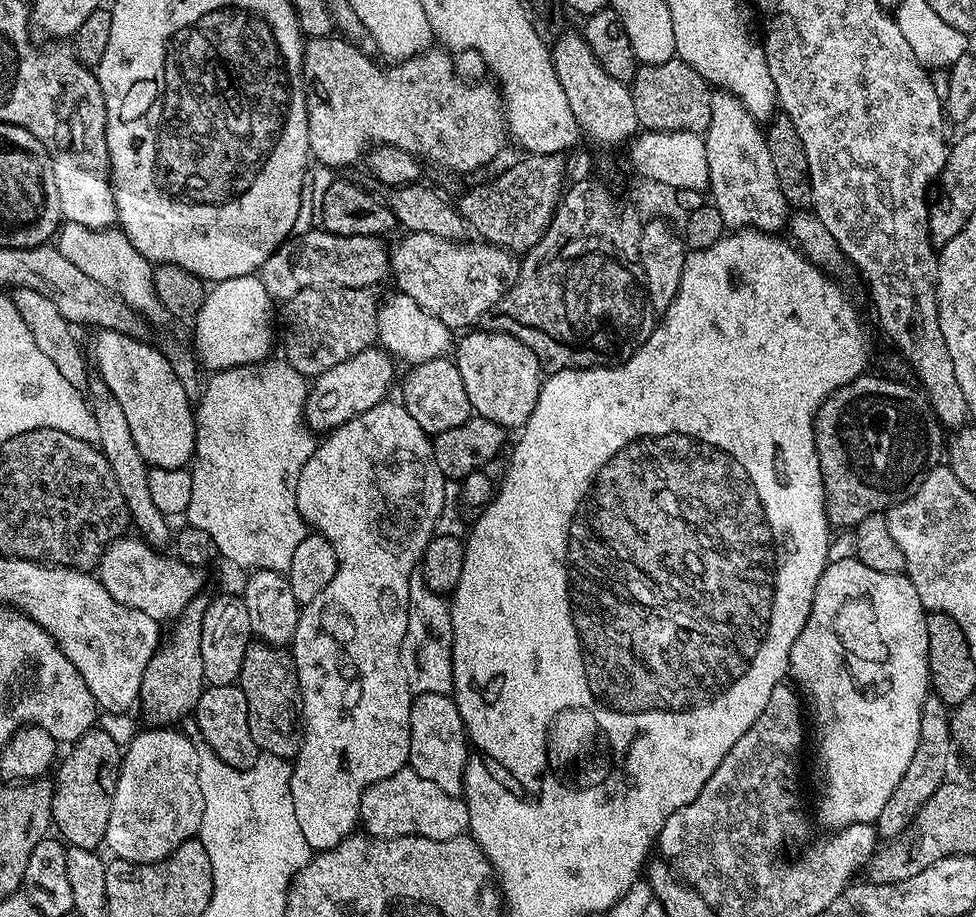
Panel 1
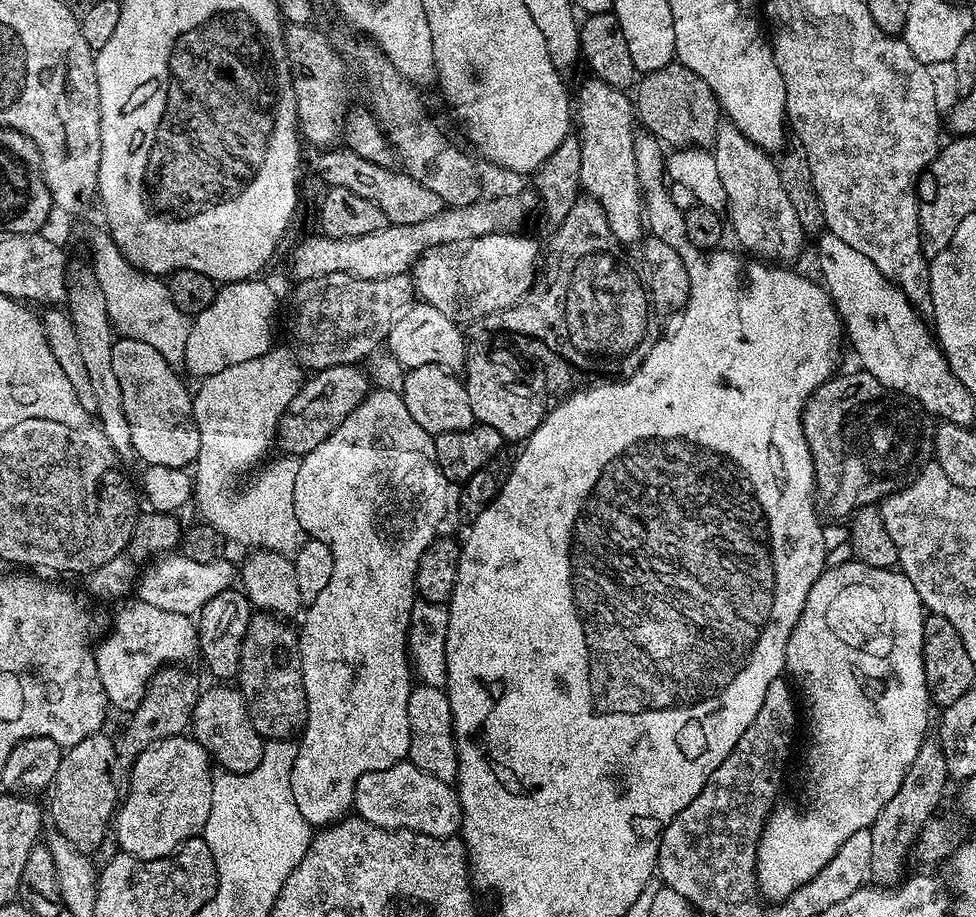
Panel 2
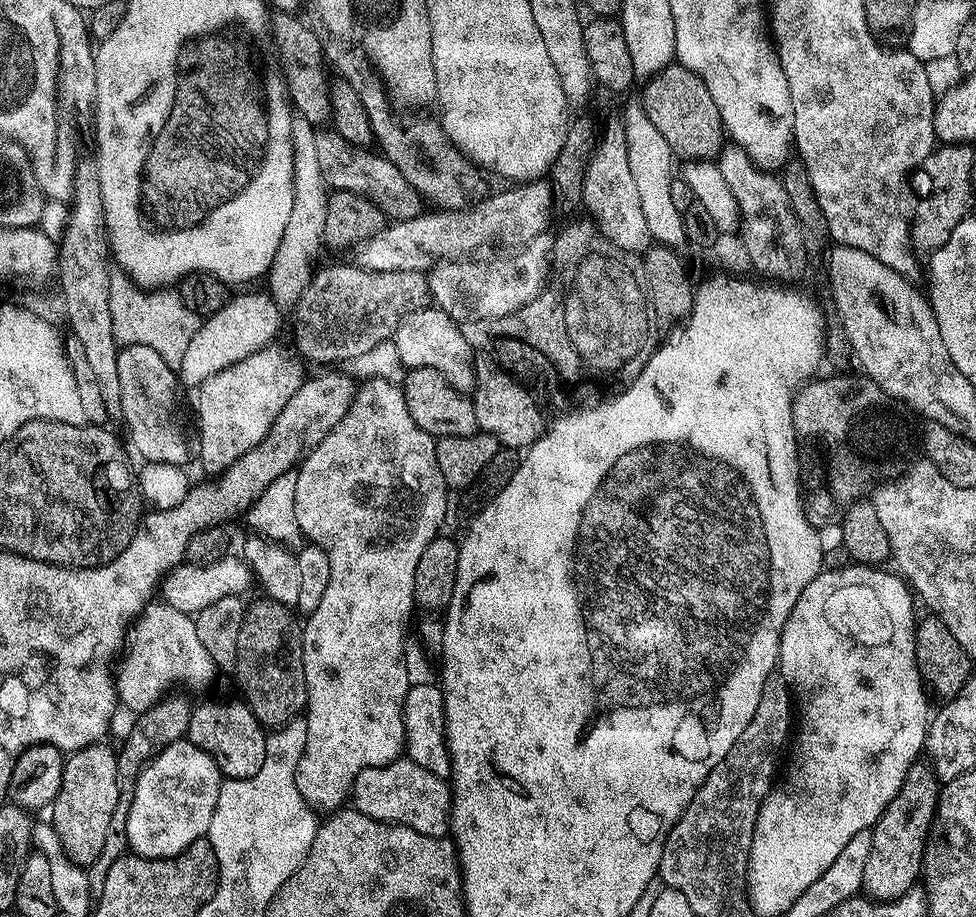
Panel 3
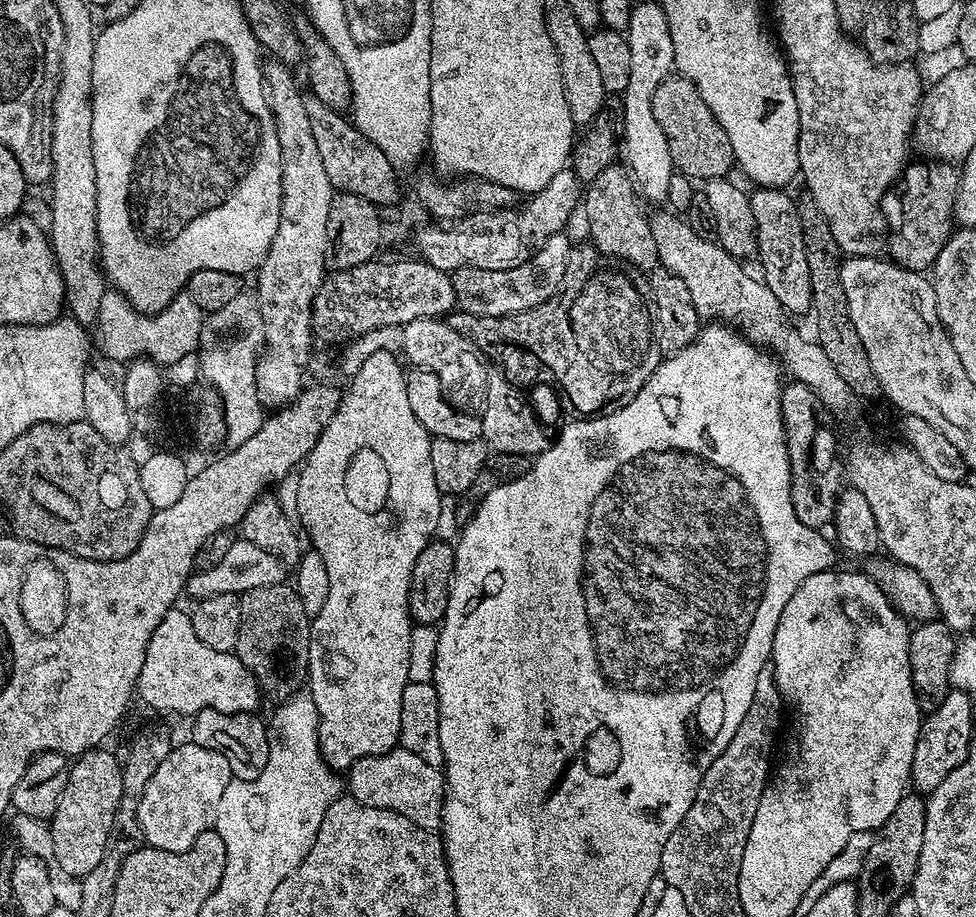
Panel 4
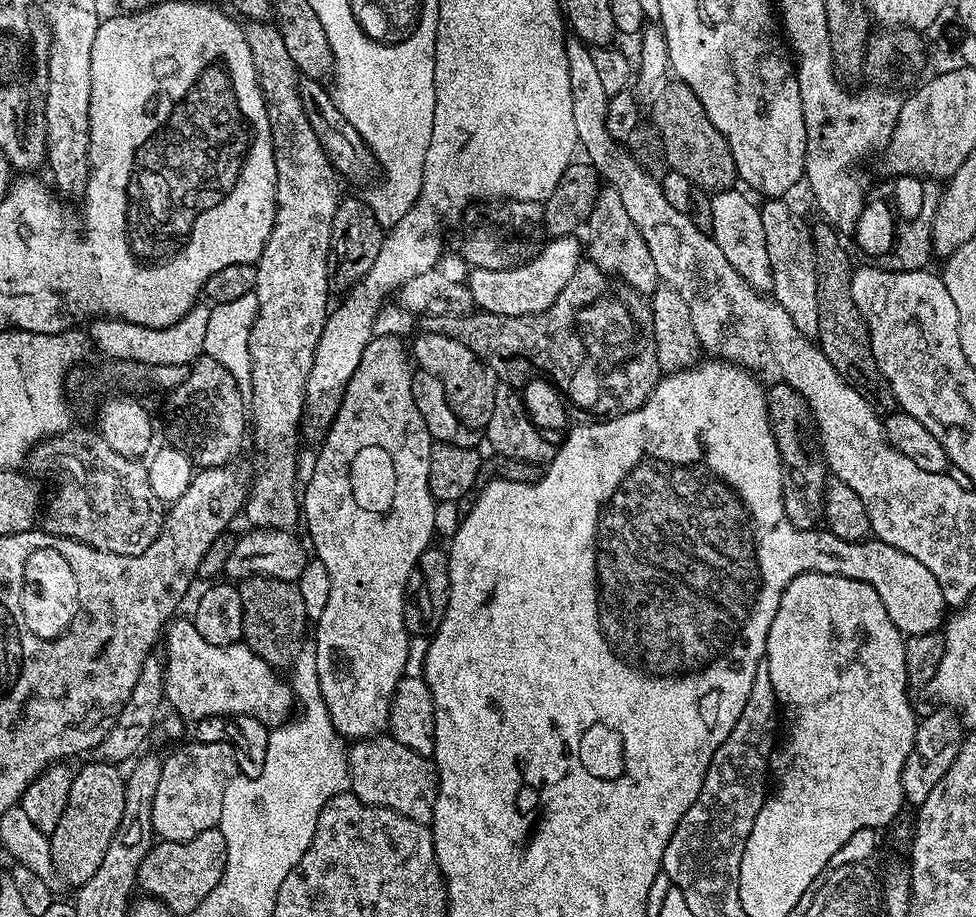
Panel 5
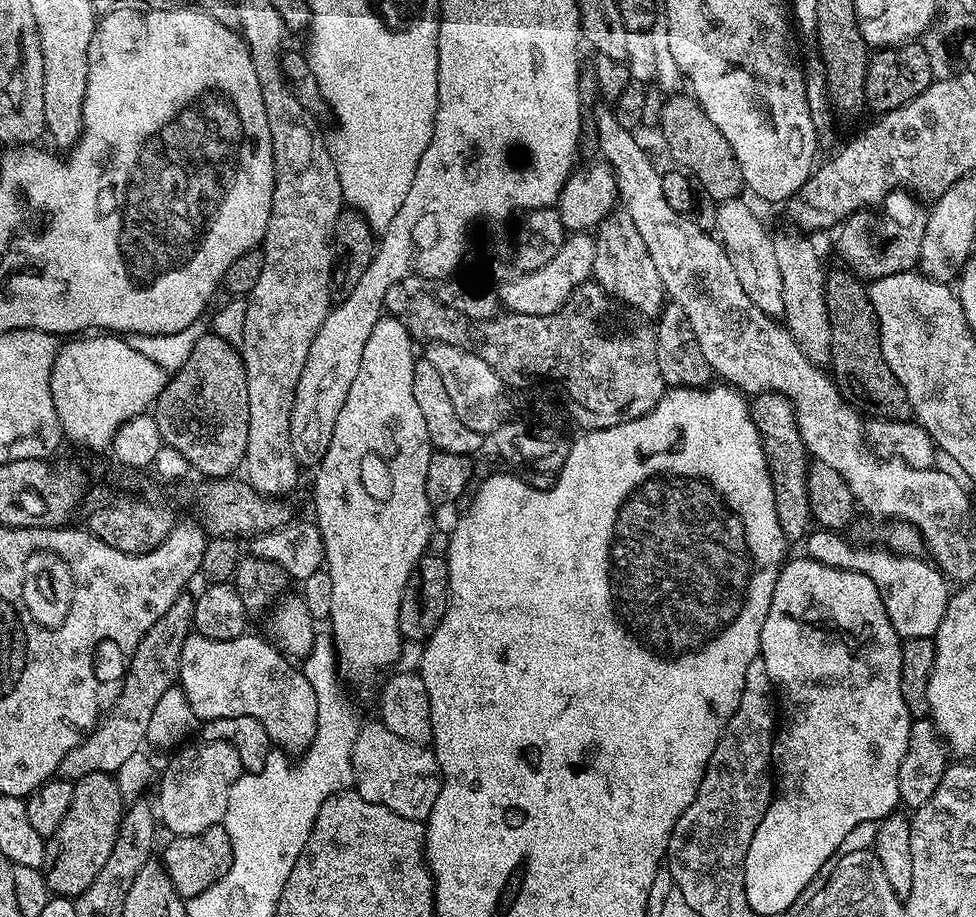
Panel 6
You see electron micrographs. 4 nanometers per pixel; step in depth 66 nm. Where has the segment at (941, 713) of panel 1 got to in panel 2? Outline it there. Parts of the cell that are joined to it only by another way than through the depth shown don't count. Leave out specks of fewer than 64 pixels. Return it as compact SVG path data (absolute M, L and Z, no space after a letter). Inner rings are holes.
M925 739L924 745L918 750L914 762L910 762L910 770L906 770L906 778L902 778L902 786L898 786L894 798L882 806L882 814L874 818L870 829L870 880L876 886L895 886L905 879L904 855L913 851L914 845L920 839L920 831L926 826L928 820L937 815L936 807L944 796L944 787L950 784L950 777L944 768L944 757L940 754L940 745L935 739Z

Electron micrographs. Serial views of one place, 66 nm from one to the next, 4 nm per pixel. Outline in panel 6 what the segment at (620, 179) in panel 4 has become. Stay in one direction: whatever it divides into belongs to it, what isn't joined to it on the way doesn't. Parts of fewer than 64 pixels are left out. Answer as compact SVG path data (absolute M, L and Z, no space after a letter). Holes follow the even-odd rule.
M614 210L600 225L594 236L595 262L592 267L595 283L607 290L619 303L627 304L643 317L657 317L666 303L666 293L638 226L628 212Z

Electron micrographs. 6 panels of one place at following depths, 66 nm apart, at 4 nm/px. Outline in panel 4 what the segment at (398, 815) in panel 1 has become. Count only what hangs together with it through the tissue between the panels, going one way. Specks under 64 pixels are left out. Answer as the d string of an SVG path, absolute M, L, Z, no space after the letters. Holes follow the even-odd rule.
M397 746L377 756L358 758L358 762L347 769L346 776L346 788L353 800L382 810L394 810L394 814L410 818L410 822L422 826L422 830L436 832L440 828L444 805L444 773L430 766L430 762L422 762L418 754L410 754L410 750Z

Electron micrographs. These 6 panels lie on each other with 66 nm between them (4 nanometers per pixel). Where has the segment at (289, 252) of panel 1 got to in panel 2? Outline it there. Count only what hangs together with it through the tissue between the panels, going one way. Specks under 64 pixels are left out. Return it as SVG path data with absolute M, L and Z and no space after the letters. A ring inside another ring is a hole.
M474 203L460 207L445 207L436 217L413 225L389 223L374 234L362 234L349 240L335 240L315 234L298 245L292 254L292 272L297 281L318 278L326 274L350 274L358 278L384 278L407 273L424 253L443 244L464 244L474 238L494 234L492 210L474 210Z

